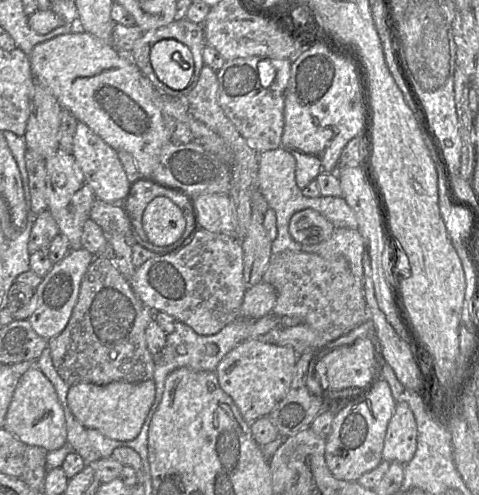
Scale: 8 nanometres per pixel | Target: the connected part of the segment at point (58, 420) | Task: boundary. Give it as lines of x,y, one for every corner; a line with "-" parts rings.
32,366
21,374
3,428
26,445
40,446
47,451
59,449
67,443
64,410
53,384
37,366

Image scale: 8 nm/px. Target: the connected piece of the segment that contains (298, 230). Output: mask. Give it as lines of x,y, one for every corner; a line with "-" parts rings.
312,209
297,211
289,223
290,235
303,245
317,244
328,239
334,228
326,217

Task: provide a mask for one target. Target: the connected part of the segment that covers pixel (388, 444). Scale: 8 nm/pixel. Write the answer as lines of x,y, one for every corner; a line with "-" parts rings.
405,401
396,402
394,414
388,422
383,460
408,463
414,457
417,448
417,424
413,411

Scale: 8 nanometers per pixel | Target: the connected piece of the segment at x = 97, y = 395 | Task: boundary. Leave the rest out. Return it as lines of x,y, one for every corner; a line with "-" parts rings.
150,379
109,384
77,383
70,386
66,400
74,417
87,429
95,429
114,440
130,441
139,435
155,396
155,382

